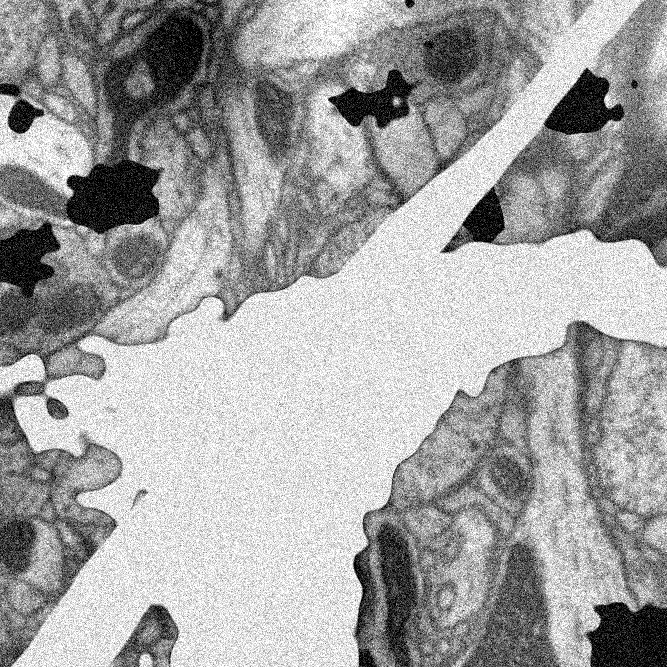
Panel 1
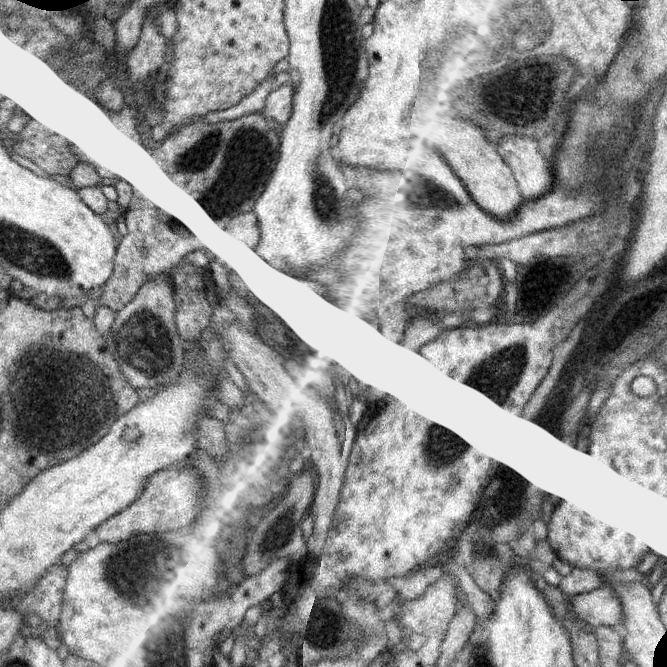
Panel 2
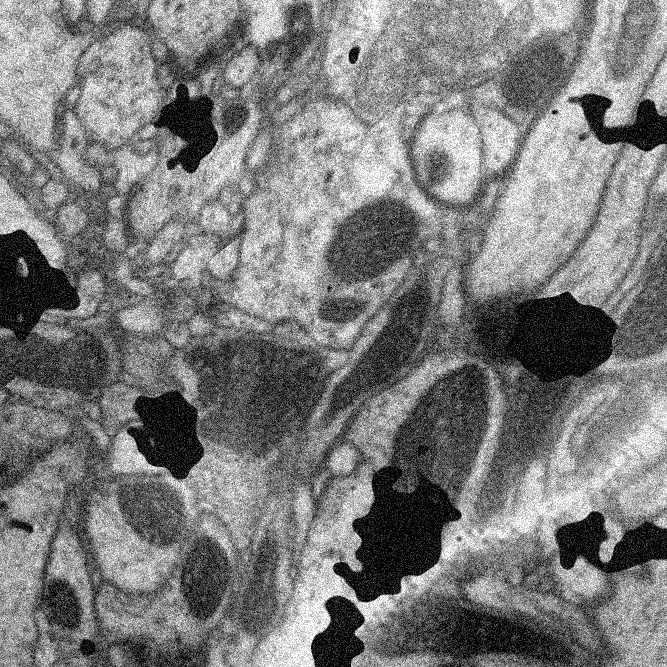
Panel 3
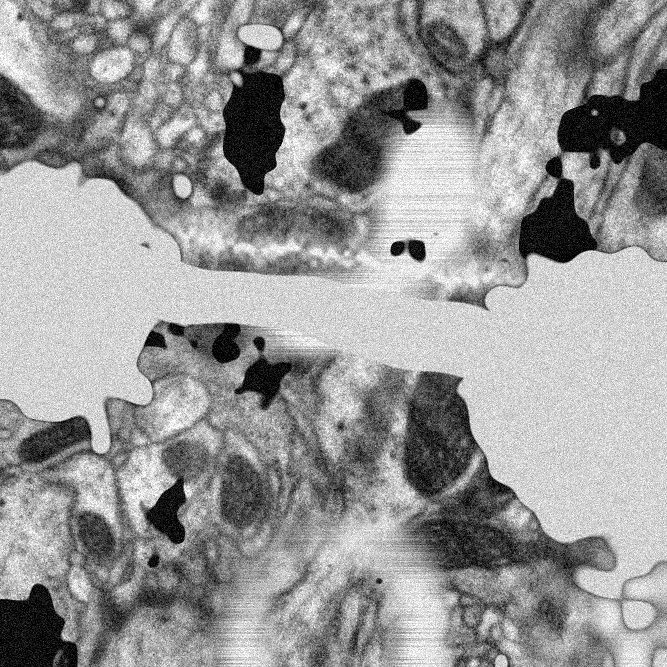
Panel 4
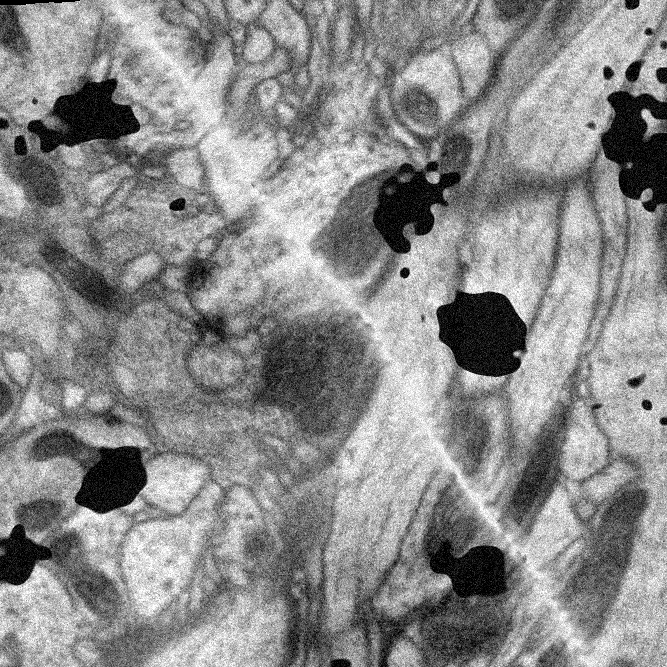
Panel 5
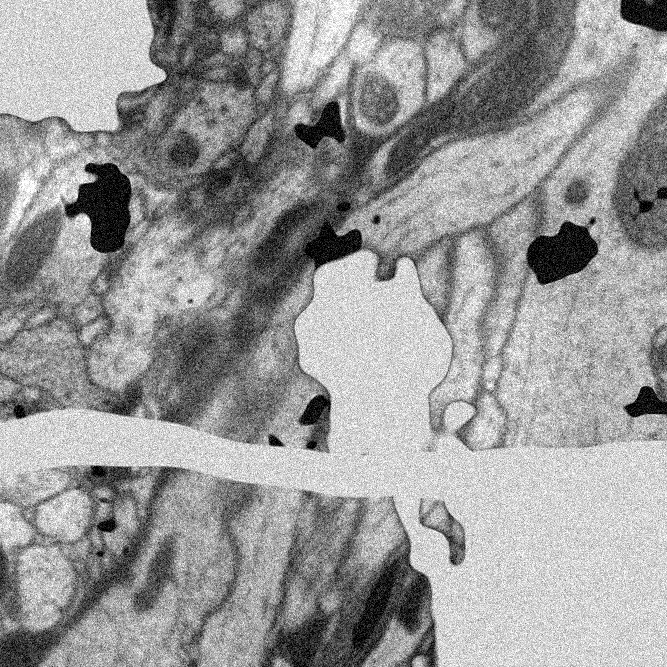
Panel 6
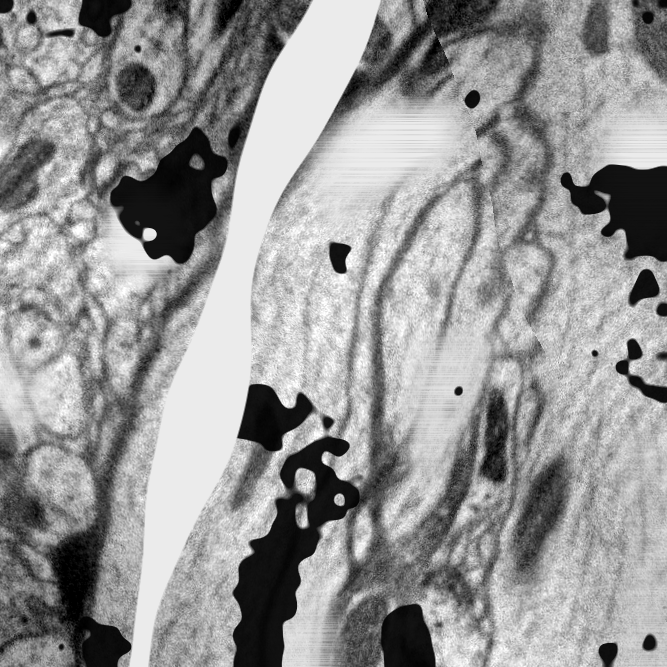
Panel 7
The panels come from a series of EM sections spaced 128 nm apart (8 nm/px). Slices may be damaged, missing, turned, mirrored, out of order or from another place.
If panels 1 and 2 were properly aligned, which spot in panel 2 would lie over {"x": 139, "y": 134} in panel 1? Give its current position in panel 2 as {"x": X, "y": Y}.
{"x": 167, "y": 245}

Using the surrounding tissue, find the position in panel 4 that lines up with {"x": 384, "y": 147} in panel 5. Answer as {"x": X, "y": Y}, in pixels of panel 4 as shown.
{"x": 396, "y": 66}

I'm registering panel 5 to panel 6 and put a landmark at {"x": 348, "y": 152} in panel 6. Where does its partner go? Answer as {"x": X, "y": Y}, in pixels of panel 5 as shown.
{"x": 396, "y": 143}

